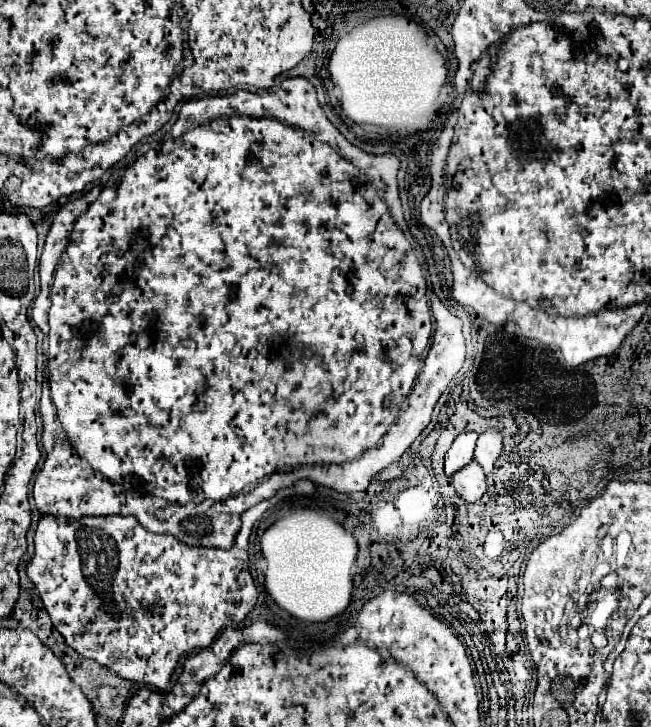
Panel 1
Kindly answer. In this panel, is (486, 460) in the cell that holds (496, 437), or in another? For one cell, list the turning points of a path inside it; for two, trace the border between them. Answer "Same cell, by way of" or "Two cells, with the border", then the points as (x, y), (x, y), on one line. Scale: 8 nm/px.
Same cell, by way of (487, 449)

